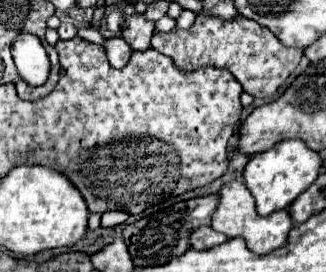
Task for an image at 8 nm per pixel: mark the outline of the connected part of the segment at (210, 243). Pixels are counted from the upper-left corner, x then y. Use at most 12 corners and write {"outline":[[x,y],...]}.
{"outline":[[198,227],[190,235],[194,249],[210,249],[228,237],[212,227]]}

